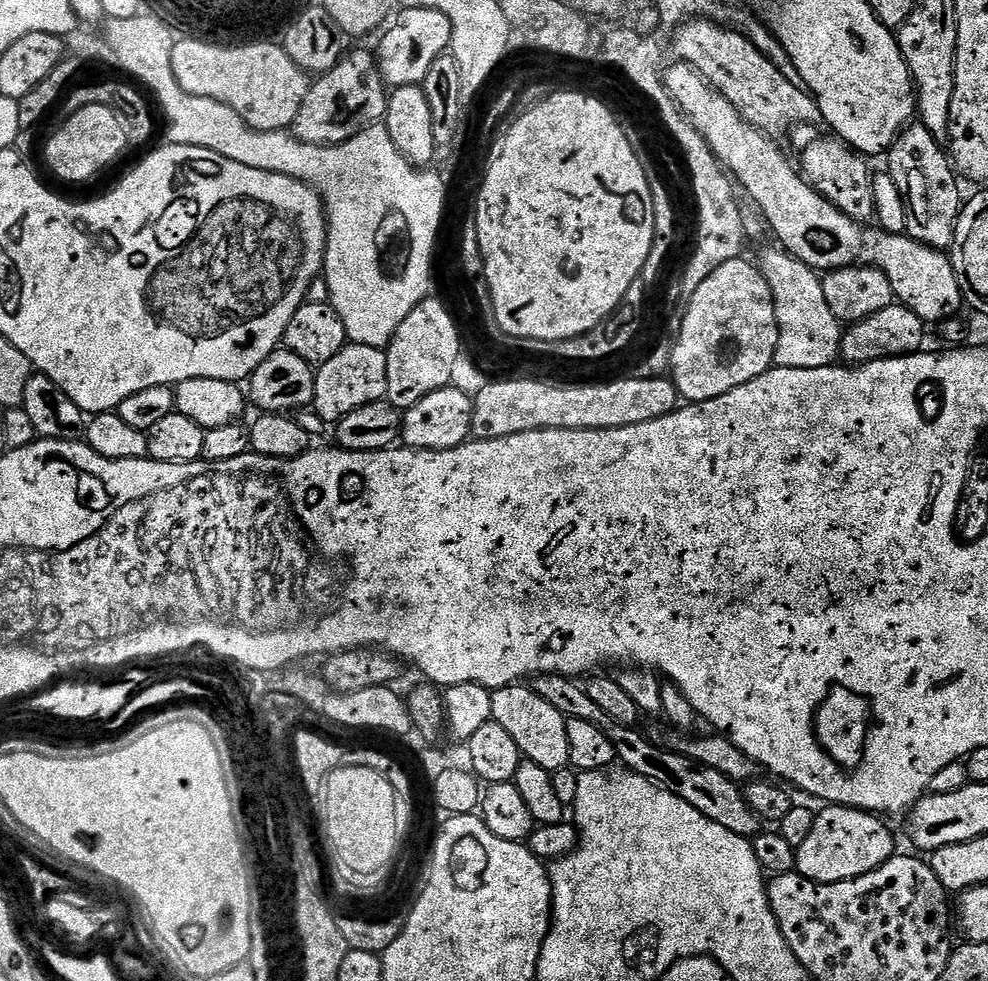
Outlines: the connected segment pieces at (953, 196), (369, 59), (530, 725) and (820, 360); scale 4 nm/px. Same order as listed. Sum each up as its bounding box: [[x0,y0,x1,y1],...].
[[886,126,962,250],[294,51,389,144],[491,683,570,773],[758,246,842,370]]

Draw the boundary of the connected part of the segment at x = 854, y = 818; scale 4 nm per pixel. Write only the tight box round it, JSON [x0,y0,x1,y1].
[796,806,897,884]

